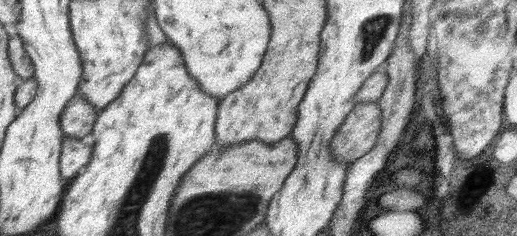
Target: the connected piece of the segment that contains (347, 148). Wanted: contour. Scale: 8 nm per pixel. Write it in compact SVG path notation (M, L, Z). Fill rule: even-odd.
M378 102L356 104L330 139L332 160L350 165L368 154L376 144L380 126L381 113Z

